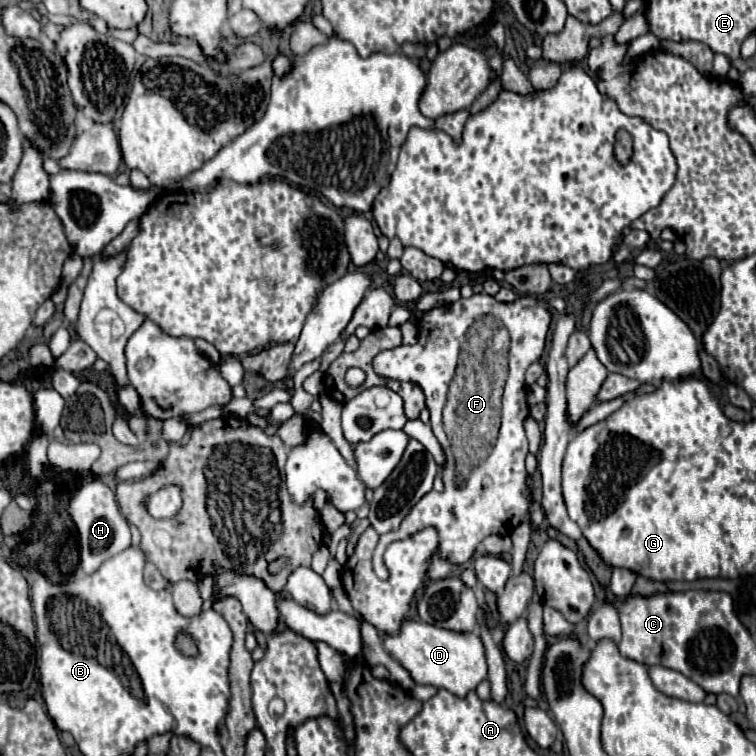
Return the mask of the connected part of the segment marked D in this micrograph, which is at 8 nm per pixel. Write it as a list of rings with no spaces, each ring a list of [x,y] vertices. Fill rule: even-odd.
[[[404,620],[398,634],[384,636],[384,648],[390,652],[392,658],[400,662],[402,668],[410,672],[416,684],[444,688],[456,696],[466,696],[488,676],[484,644],[474,632],[458,634],[452,630],[430,626],[426,622]]]

